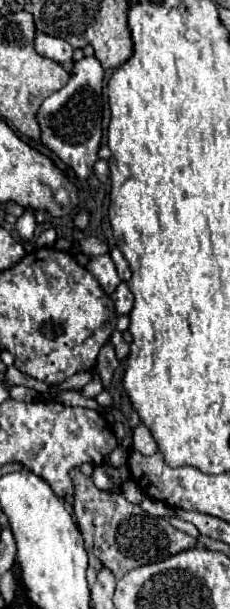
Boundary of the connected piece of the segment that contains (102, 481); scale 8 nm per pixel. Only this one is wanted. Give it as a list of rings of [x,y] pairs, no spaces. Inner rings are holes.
[[[97,465],[97,467],[95,467],[95,471],[93,471],[93,483],[95,483],[95,487],[101,489],[101,491],[111,491],[111,489],[115,489],[115,483],[113,483],[111,477],[107,475],[105,465]]]

